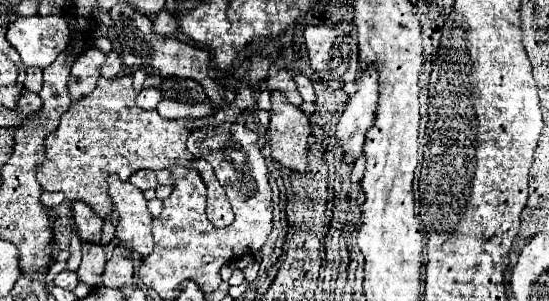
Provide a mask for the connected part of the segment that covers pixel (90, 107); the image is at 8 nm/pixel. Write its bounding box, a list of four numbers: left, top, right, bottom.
[37,75,257,227]

